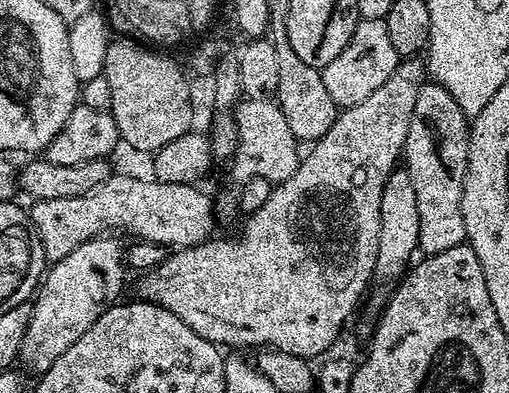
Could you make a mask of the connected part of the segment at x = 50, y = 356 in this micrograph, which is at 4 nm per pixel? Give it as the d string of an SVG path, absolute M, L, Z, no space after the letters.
M101 237L86 241L78 245L78 249L66 253L62 261L47 268L34 295L30 325L26 325L26 337L22 337L19 366L24 366L28 371L36 371L35 373L50 369L50 365L54 365L54 361L58 361L58 357L62 357L62 353L66 353L66 349L70 349L70 345L74 345L74 341L78 341L78 337L82 337L82 333L86 333L86 329L90 329L90 325L98 321L100 314L121 298L119 295L124 287L124 271L126 272L125 248L122 245L120 247L116 239L119 238Z

